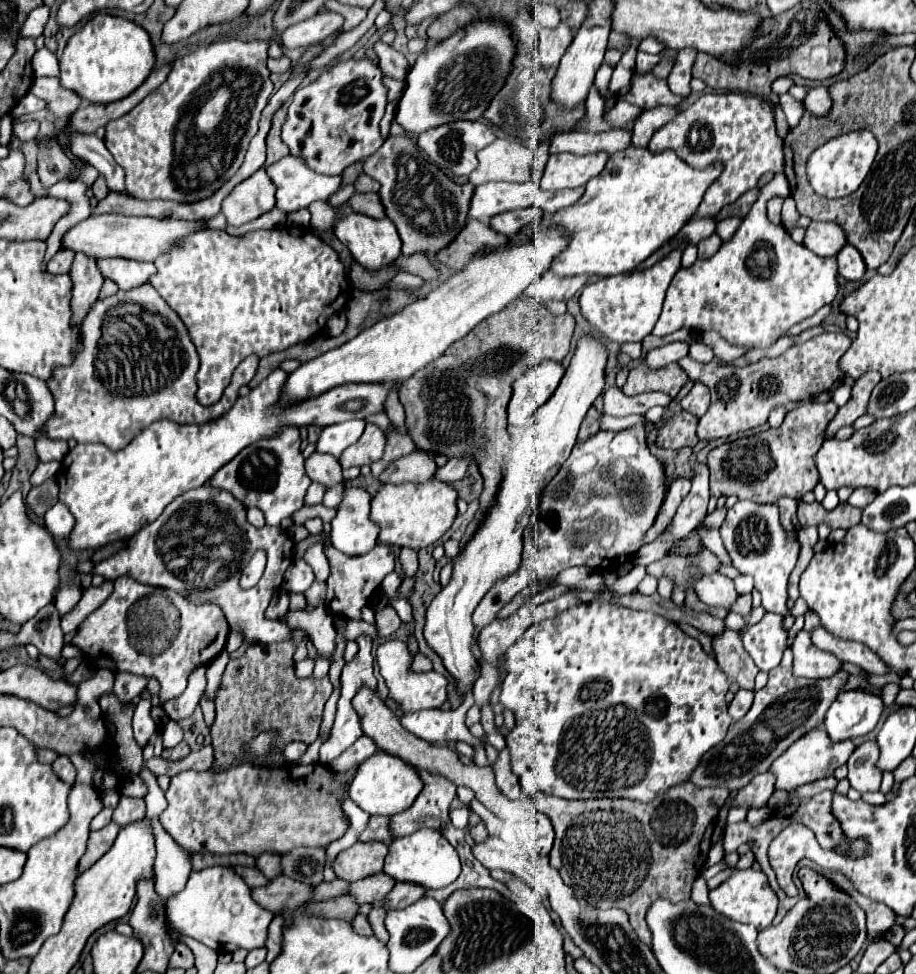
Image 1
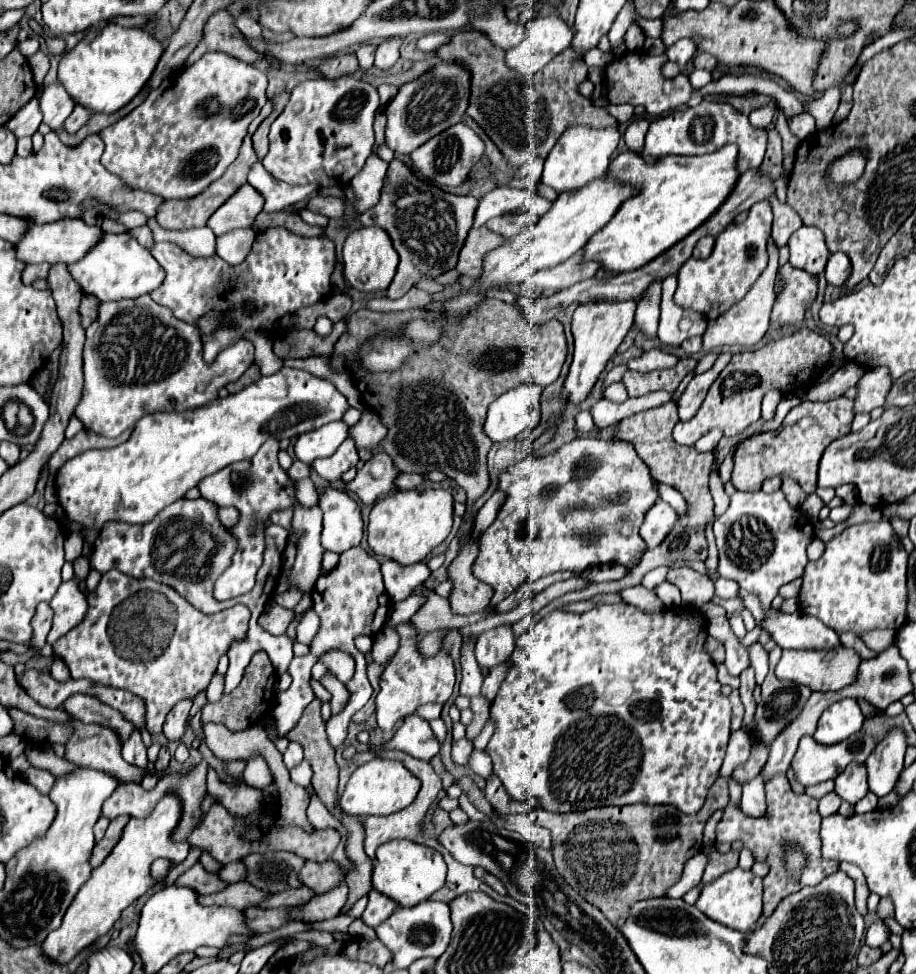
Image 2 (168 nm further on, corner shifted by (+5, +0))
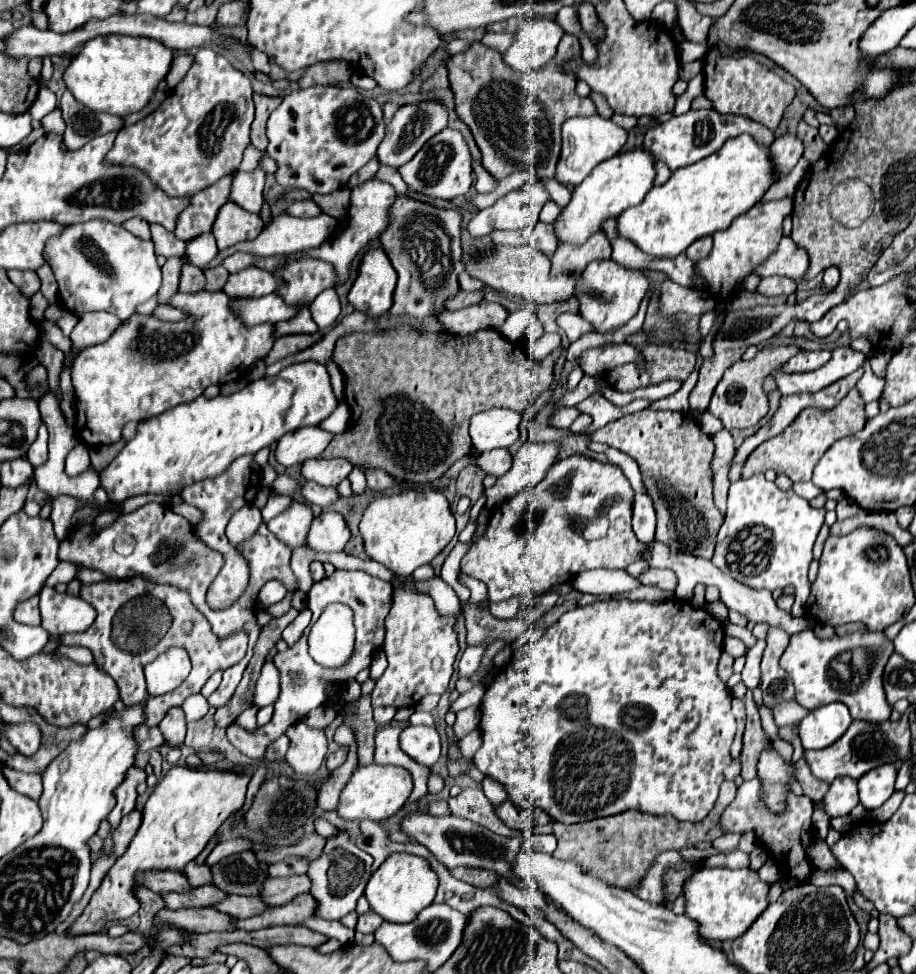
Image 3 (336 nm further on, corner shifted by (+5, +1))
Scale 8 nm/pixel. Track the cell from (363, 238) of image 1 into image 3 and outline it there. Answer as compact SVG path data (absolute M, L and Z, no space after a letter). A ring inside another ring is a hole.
M382 247L368 249L358 265L358 277L348 293L354 309L380 317L392 305L392 291L396 287L396 271Z

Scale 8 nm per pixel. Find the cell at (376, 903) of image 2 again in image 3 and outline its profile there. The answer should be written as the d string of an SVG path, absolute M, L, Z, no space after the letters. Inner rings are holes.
M366 911L358 917L358 925L356 925L356 931L362 931L362 933L374 933L380 925L382 925L382 917L378 913L372 913L372 911Z

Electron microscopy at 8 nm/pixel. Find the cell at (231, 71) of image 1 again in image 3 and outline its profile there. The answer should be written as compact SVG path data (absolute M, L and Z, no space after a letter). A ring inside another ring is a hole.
M204 47L194 55L194 63L186 77L174 87L174 91L160 103L154 113L118 131L114 147L106 153L104 163L116 167L136 167L166 195L192 197L204 187L216 183L222 175L234 173L240 167L242 153L250 143L250 123L254 121L252 95L254 91L250 77L234 69L232 63L218 51Z

